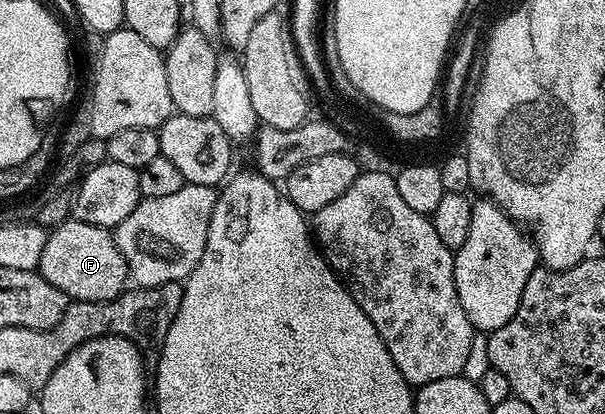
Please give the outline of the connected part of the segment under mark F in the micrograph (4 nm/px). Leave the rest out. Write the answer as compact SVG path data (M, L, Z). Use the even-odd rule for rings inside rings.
M68 219L48 232L38 273L71 301L108 301L128 288L127 264L112 230Z

